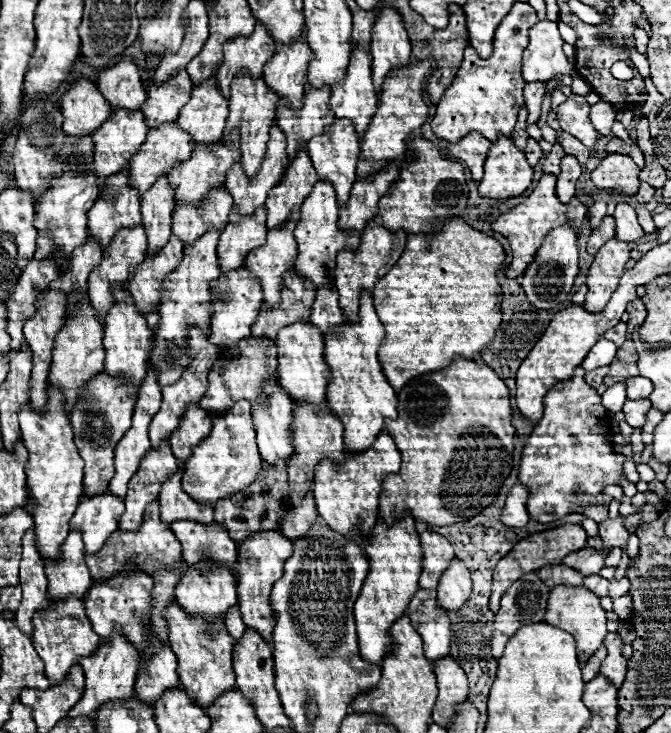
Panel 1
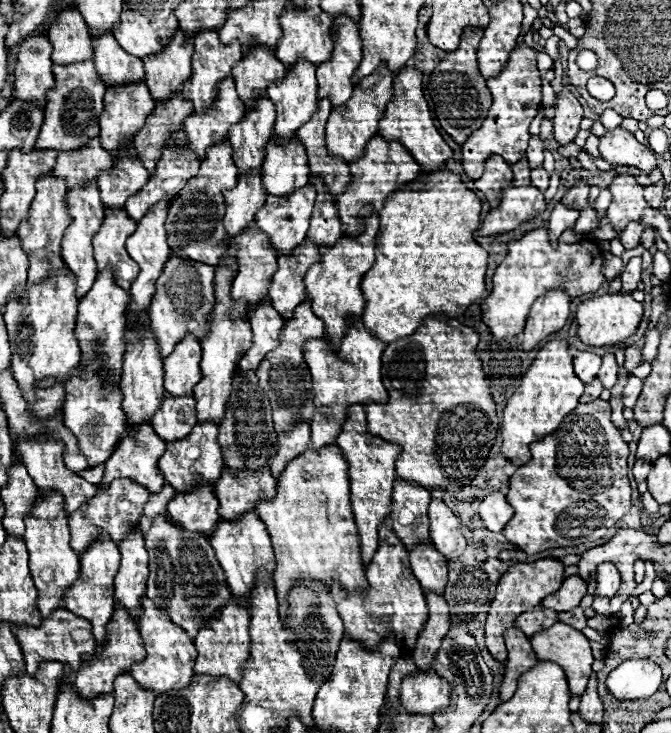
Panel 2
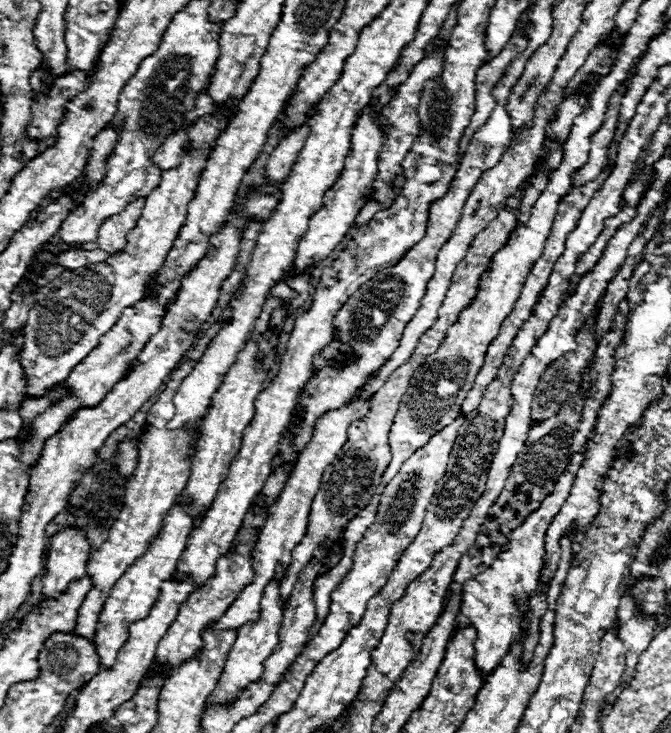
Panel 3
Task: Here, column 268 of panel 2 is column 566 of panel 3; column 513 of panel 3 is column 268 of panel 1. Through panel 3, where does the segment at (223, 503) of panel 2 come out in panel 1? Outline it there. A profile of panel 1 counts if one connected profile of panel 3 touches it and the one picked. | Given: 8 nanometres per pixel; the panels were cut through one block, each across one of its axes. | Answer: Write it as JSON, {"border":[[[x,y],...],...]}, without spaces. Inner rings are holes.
{"border":[[[258,532],[250,540],[238,546],[238,604],[242,610],[242,620],[248,628],[256,630],[266,642],[272,638],[272,630],[276,624],[274,610],[270,604],[270,592],[276,580],[284,574],[284,562],[292,556],[292,540],[284,538],[280,532]]]}

